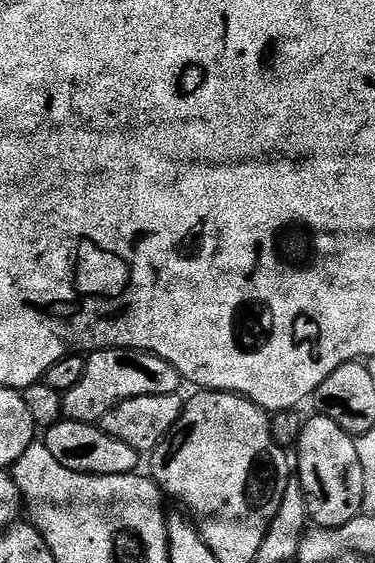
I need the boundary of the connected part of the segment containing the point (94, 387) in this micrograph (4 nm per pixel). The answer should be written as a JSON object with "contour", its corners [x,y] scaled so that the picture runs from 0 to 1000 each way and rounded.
{"contour":[[[248,622],[232,631],[219,675],[171,698],[171,742],[187,750],[264,751],[272,739],[315,716],[368,703],[443,703],[472,698],[485,686],[480,663],[448,645],[445,636],[397,629],[381,622]]]}

